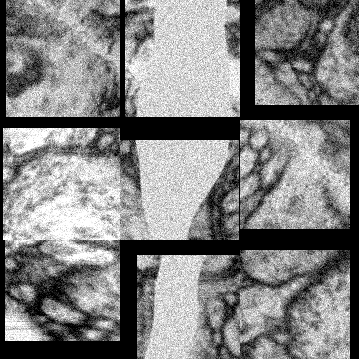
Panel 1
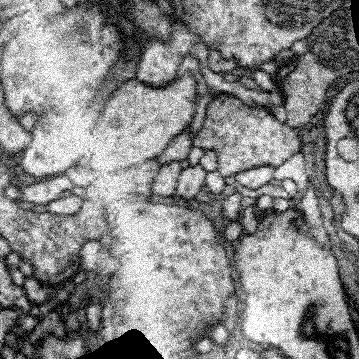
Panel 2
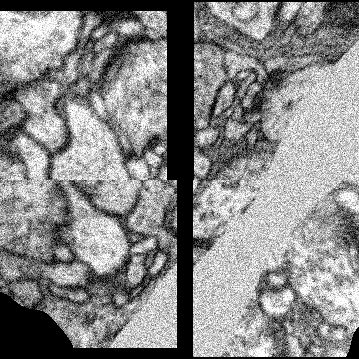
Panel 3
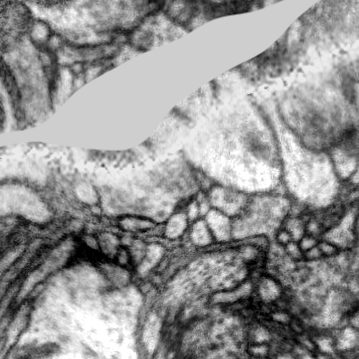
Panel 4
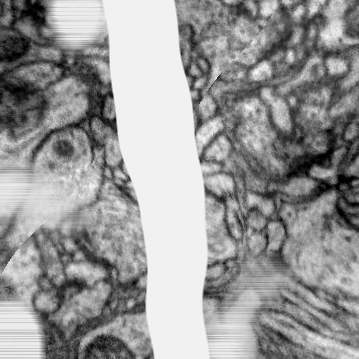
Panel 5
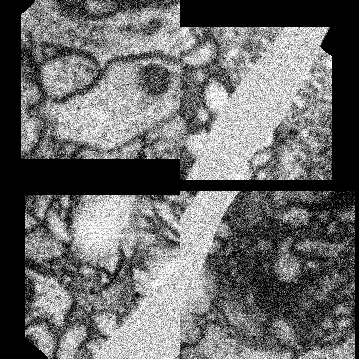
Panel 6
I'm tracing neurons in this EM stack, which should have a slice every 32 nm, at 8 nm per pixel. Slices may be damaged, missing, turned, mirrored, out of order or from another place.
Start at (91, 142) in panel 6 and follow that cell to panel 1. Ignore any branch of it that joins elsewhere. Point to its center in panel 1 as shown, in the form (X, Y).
(294, 220)

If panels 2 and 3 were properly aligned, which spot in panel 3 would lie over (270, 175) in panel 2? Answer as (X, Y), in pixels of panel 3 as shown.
(228, 85)

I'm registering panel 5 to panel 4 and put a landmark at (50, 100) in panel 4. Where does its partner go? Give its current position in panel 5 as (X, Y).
(90, 286)

